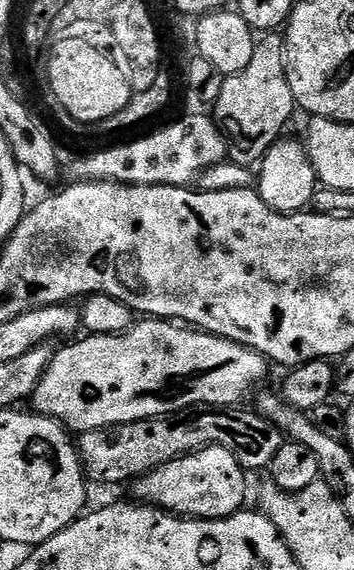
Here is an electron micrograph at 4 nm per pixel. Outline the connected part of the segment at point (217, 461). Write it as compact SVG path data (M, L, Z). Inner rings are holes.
M205 446L194 454L186 454L133 479L133 497L139 503L169 510L183 518L227 518L247 505L246 478L247 471L228 448Z

